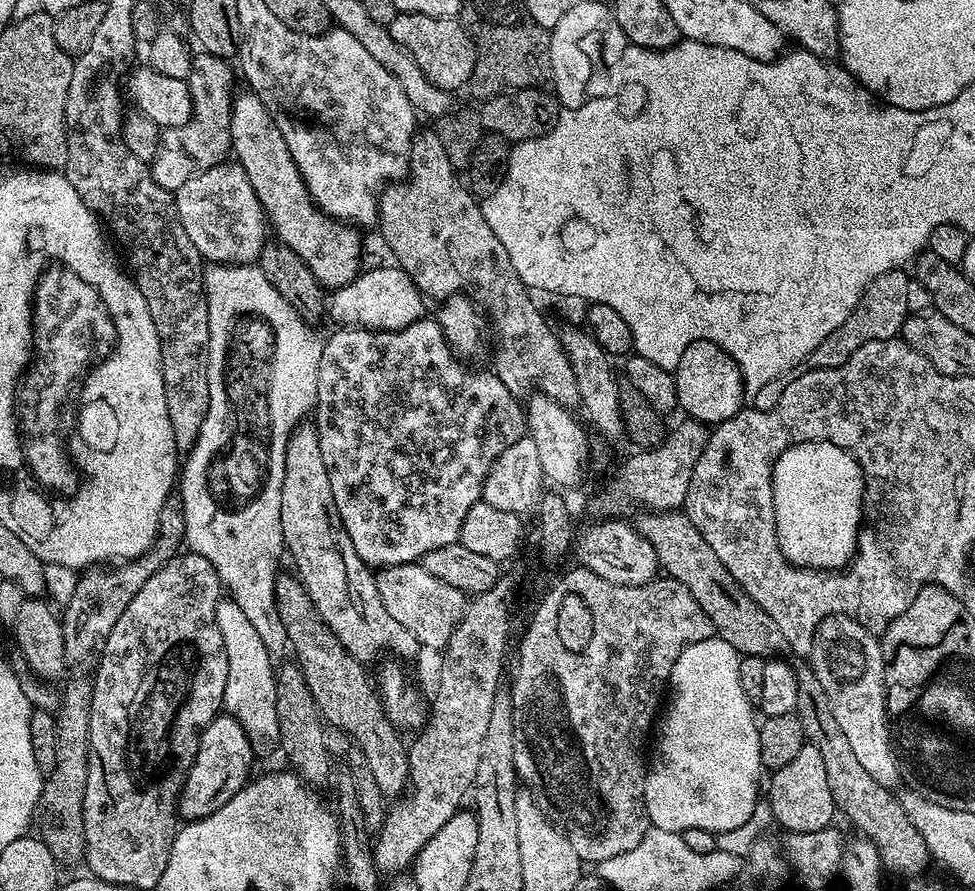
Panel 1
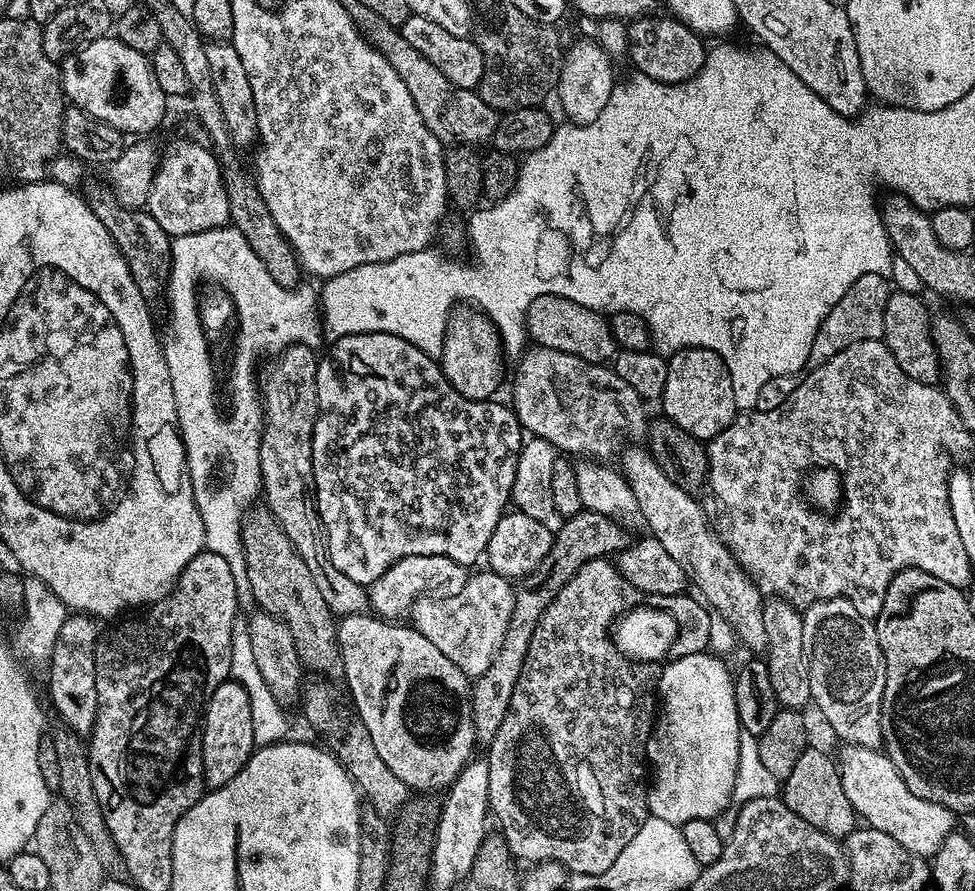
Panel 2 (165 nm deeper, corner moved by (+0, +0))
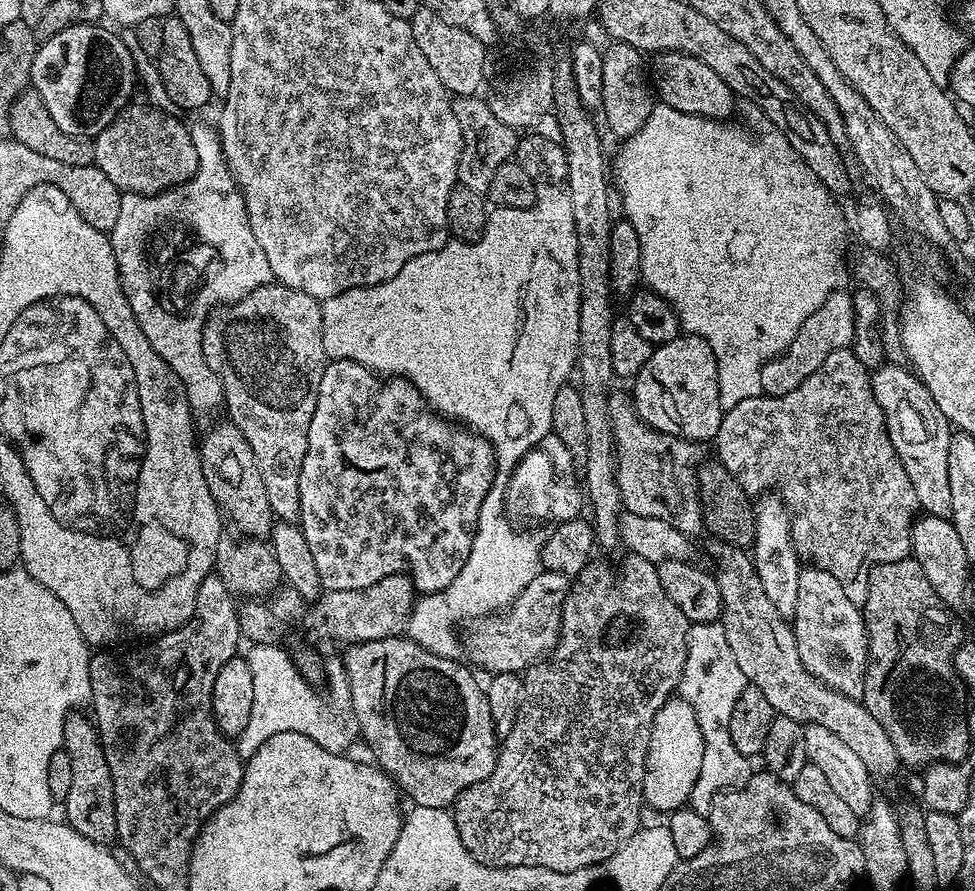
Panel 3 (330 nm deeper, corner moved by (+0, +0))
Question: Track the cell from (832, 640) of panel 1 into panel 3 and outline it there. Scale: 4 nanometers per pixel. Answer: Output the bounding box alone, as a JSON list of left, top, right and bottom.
[794,566,868,700]

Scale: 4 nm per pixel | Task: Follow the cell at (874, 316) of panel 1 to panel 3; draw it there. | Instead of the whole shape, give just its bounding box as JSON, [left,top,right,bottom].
[762,291,856,396]

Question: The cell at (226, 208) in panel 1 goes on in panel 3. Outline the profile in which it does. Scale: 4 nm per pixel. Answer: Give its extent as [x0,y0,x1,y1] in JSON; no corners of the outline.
[93,102,198,196]

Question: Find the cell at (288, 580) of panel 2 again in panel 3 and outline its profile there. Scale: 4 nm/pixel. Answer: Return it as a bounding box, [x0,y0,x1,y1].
[198,418,274,537]

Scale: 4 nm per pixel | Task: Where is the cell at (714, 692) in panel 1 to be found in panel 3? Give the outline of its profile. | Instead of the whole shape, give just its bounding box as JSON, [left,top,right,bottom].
[644,698,704,814]

